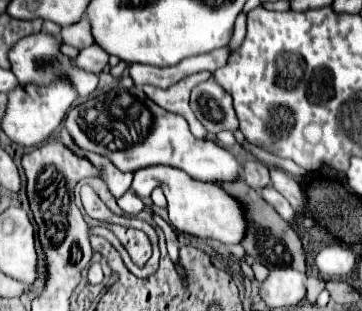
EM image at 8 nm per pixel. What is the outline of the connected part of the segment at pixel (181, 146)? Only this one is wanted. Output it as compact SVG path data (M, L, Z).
M116 87L72 107L68 119L64 119L64 127L78 147L108 157L120 171L136 171L148 165L170 165L186 171L198 181L226 181L236 179L242 169L232 153L210 139L196 139L180 115L164 111L138 87L124 91L122 87Z

